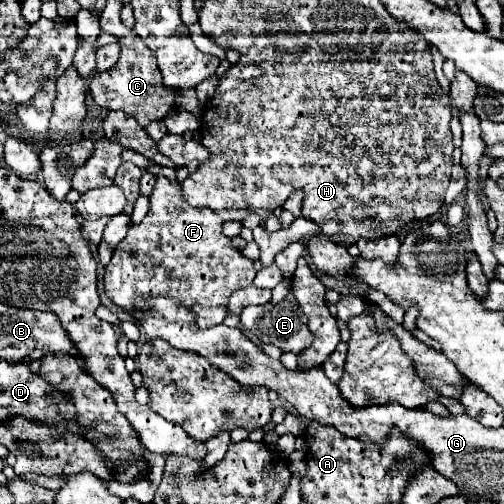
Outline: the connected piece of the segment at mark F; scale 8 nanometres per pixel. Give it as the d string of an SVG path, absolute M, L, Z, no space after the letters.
M159 174L159 182L155 184L149 200L151 200L151 206L147 216L143 218L141 224L133 224L129 228L125 240L119 242L119 246L111 256L111 262L105 266L103 282L105 282L107 298L119 308L123 308L125 312L133 312L137 298L167 296L183 304L191 314L195 314L195 326L199 330L221 324L227 312L227 298L235 290L245 288L253 282L255 278L253 262L245 258L241 250L237 250L231 244L231 238L227 238L221 232L223 218L219 218L219 214L215 214L211 208L189 206L177 182L169 182L165 180L165 176Z

